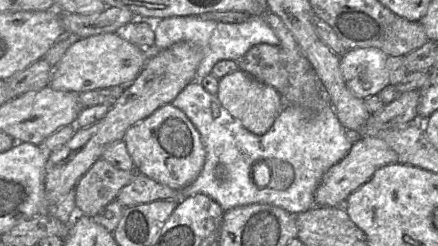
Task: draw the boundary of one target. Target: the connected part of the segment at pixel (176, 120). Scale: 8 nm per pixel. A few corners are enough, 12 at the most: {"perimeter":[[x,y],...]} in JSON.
{"perimeter":[[171,103],[131,126],[135,170],[181,190],[206,151]]}

